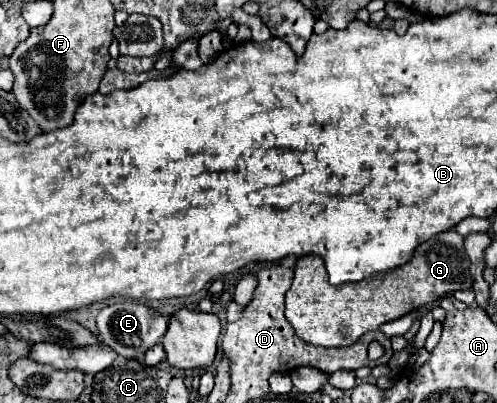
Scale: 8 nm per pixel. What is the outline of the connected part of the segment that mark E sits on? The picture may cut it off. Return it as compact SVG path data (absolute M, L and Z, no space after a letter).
M117 301L107 305L97 315L97 329L107 347L111 347L117 355L125 359L139 359L149 347L157 345L159 339L167 331L167 319L157 311L149 309L147 305L133 303L133 301Z

